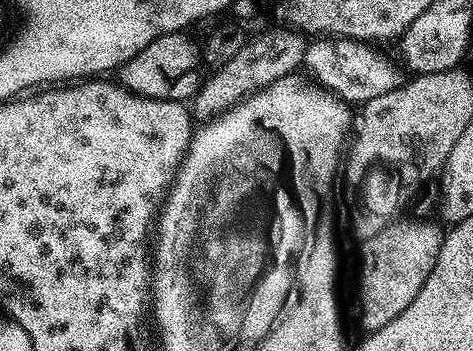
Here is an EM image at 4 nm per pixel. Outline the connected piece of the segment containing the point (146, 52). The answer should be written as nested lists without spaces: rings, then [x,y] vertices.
[[[186,32],[166,33],[149,47],[137,51],[133,59],[129,59],[117,70],[118,84],[123,85],[130,93],[136,93],[142,97],[152,97],[153,99],[165,99],[166,101],[182,101],[194,98],[199,91],[201,77],[191,73],[195,68],[200,68],[201,53],[193,42],[187,38]]]

